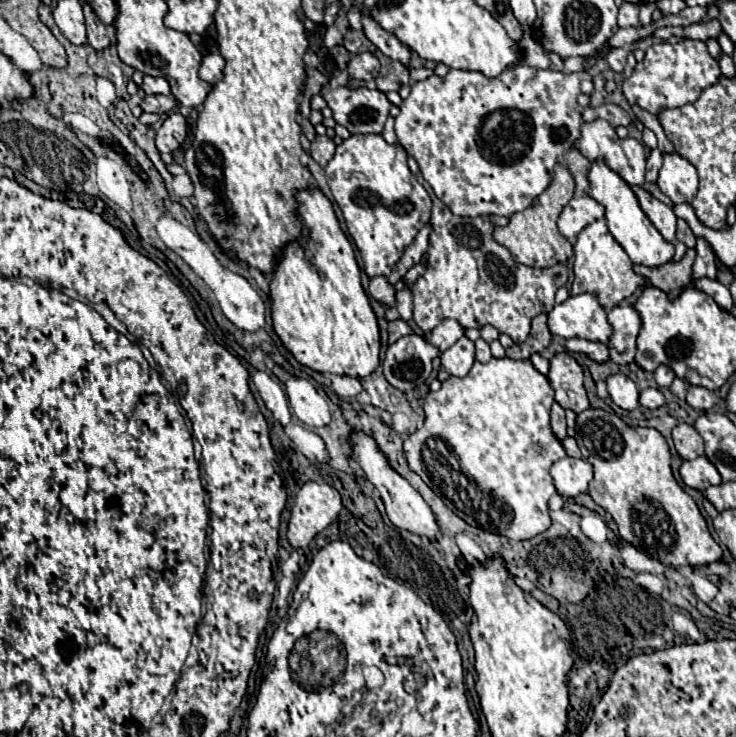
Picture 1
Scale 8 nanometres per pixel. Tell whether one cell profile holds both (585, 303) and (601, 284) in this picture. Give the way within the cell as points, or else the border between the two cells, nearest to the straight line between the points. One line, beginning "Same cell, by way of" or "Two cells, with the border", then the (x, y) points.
Two cells, with the border (571, 295), (575, 296), (580, 295), (581, 293), (588, 292), (596, 293), (597, 297), (599, 298), (599, 303), (601, 303), (601, 305), (608, 312)

